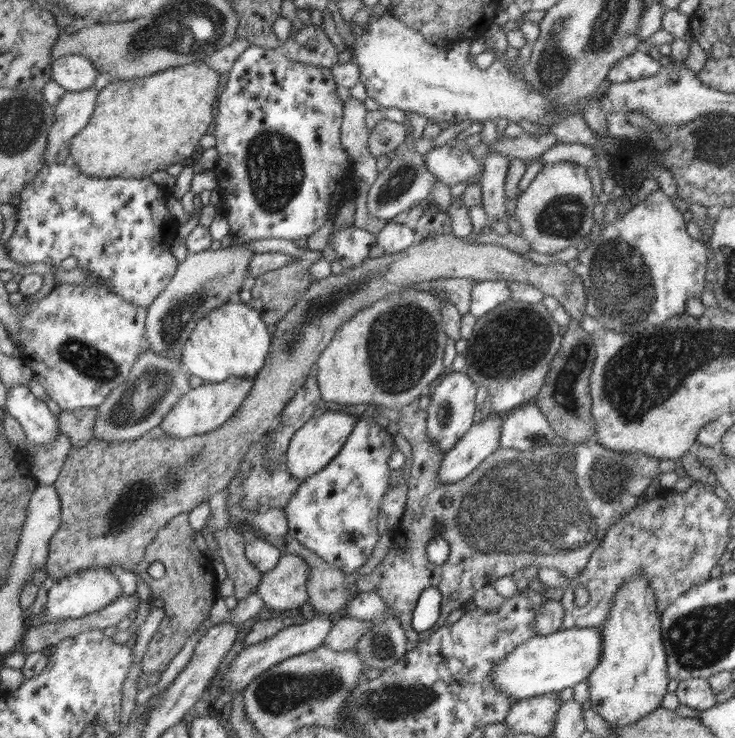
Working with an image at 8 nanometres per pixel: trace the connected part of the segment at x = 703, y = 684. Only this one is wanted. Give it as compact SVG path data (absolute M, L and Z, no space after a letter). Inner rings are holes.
M690 677L679 681L674 693L682 705L694 710L708 710L717 703L716 695L712 692L709 682L703 678Z

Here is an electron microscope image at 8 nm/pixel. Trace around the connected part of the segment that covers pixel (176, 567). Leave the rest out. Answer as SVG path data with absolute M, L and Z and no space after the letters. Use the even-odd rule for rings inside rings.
M180 514L172 518L155 537L155 540L146 548L143 560L130 571L137 580L143 580L150 588L152 604L161 604L165 610L164 618L159 624L154 638L148 644L148 650L141 660L141 669L146 674L162 673L169 662L186 644L187 640L198 632L216 599L219 583L212 564L212 559L198 550L194 535L196 531L189 522L189 514ZM159 562L166 568L164 578L155 580L148 574L152 563Z

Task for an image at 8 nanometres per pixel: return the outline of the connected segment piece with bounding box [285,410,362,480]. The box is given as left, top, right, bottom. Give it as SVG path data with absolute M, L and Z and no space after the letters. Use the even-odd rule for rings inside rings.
M319 411L308 422L304 423L290 439L285 452L285 467L289 473L298 480L304 480L319 470L322 470L338 454L344 446L346 439L353 431L356 421L362 416L356 417L342 411Z

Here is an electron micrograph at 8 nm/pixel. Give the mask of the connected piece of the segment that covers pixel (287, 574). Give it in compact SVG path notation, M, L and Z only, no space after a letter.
M286 553L281 555L273 570L262 574L262 581L255 593L262 598L266 607L293 614L309 600L306 581L306 562L302 557Z

